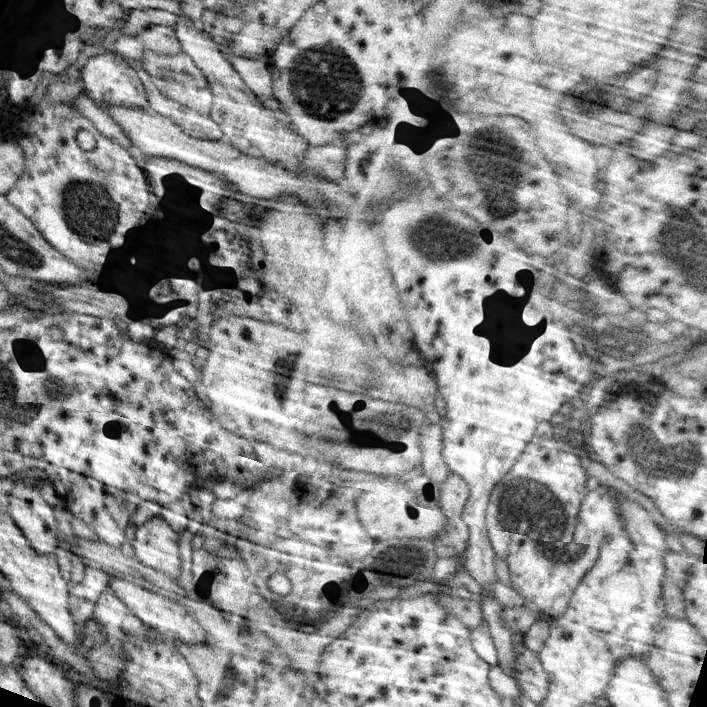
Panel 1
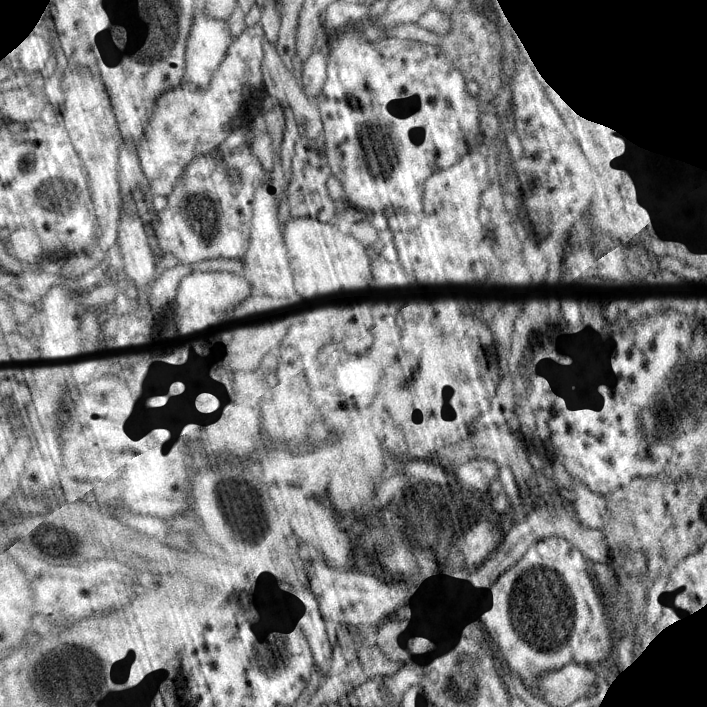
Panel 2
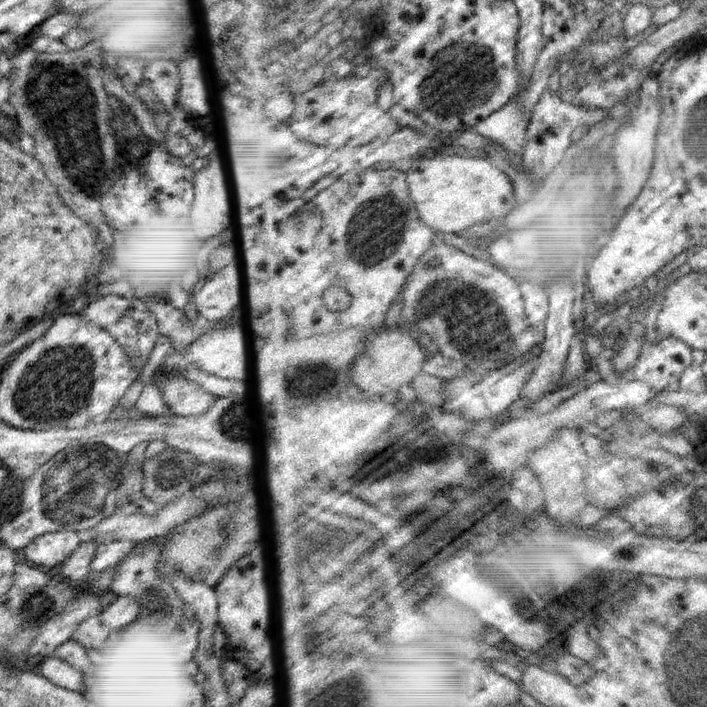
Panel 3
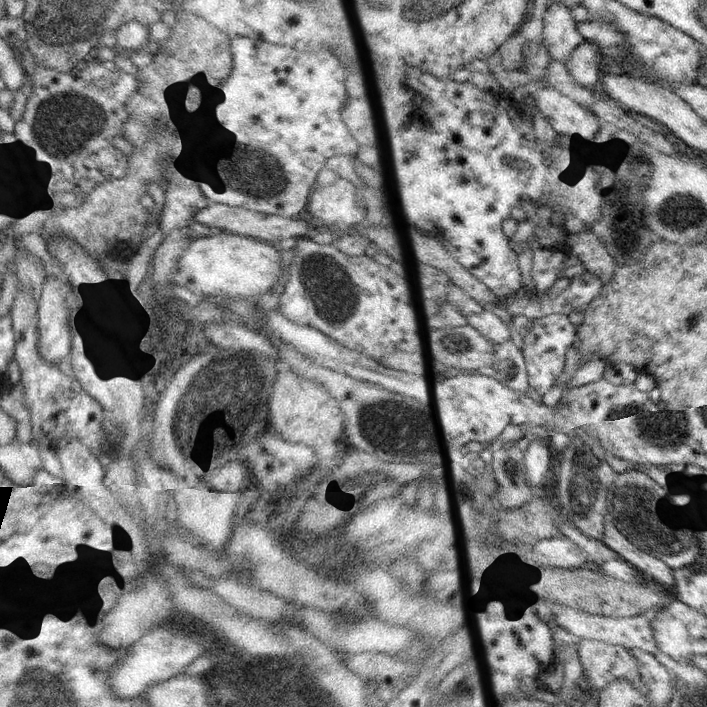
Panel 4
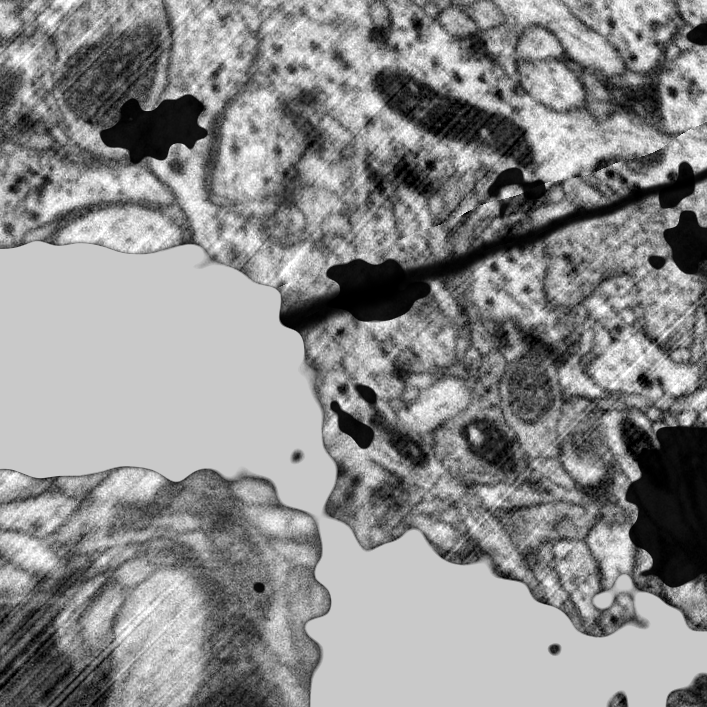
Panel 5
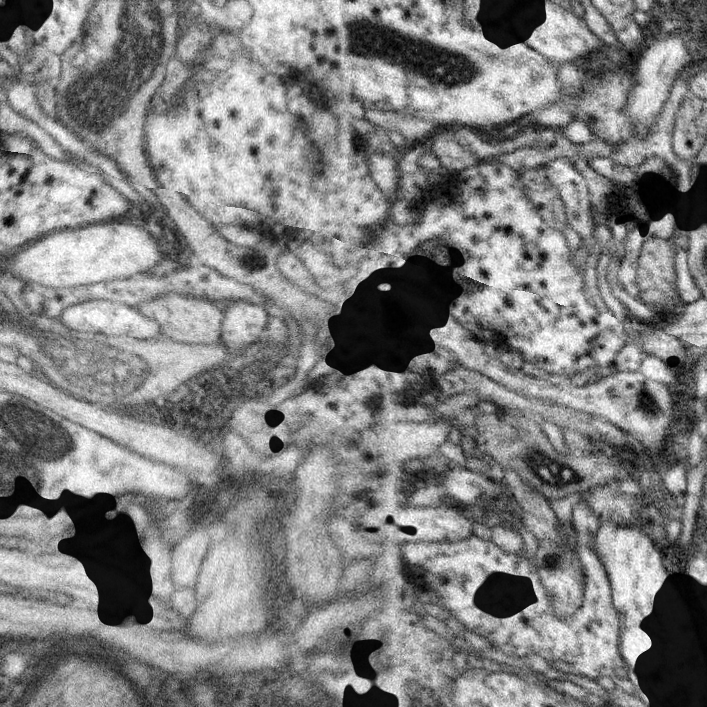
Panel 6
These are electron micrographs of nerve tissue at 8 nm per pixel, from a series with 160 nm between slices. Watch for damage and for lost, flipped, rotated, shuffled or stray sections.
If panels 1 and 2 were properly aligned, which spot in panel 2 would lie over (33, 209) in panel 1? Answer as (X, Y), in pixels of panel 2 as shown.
(599, 630)

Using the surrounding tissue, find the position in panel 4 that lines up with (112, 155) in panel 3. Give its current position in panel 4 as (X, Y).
(597, 222)

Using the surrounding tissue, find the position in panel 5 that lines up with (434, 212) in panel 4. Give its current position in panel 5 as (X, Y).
(402, 143)

